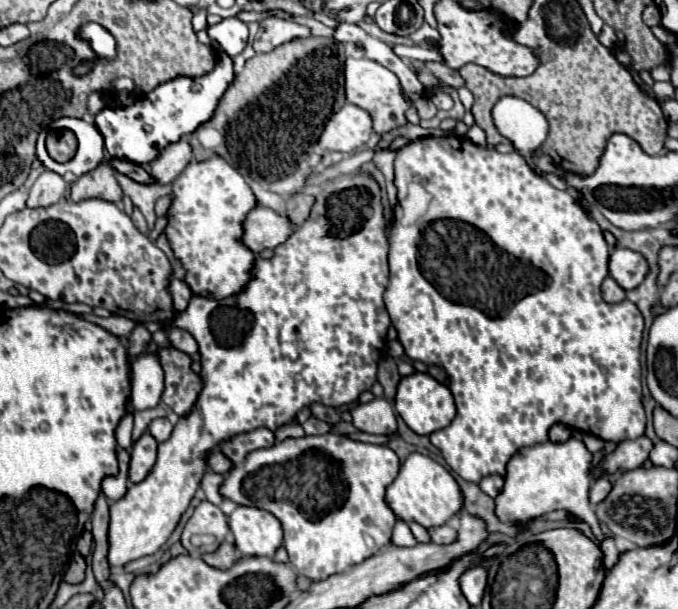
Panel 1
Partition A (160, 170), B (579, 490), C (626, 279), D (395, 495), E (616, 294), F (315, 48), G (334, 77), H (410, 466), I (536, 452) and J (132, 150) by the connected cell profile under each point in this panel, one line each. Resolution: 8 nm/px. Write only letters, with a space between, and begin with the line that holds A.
A
B I
C
D H
E
F G
J

